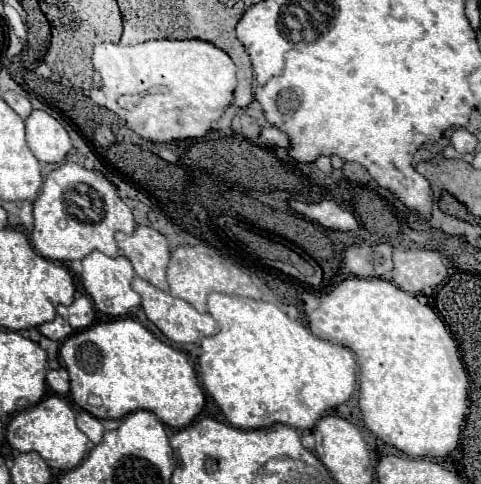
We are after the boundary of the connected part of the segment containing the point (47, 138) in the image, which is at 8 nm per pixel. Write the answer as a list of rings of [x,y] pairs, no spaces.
[[[32,110],[26,118],[26,142],[40,162],[58,164],[72,148],[66,128],[48,112]]]

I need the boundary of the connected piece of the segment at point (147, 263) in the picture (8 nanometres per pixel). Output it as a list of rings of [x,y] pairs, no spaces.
[[[136,226],[132,234],[116,232],[120,252],[132,262],[134,278],[144,278],[160,290],[168,290],[166,266],[170,260],[168,240],[150,226]]]

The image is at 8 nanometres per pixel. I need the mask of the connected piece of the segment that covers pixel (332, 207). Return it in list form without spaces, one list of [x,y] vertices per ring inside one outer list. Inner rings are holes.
[[[322,198],[318,204],[300,202],[300,200],[288,200],[288,202],[290,202],[290,208],[294,208],[298,214],[304,214],[306,218],[322,224],[324,228],[342,230],[342,232],[358,228],[354,214],[344,210],[330,198]]]

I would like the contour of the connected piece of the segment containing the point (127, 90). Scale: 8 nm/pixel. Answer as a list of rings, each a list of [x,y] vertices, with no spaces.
[[[146,40],[136,46],[98,44],[92,56],[102,76],[106,108],[116,112],[142,138],[170,142],[204,136],[212,122],[232,104],[236,66],[232,58],[206,40]]]

